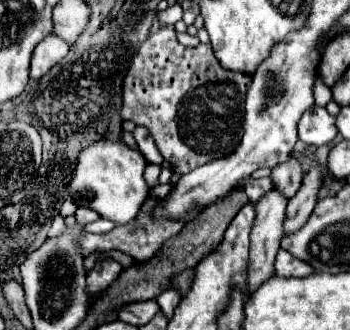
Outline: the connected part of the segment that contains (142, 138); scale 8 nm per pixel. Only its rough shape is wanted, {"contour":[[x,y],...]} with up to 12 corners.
{"contour":[[136,127],[134,135],[140,149],[152,163],[162,157],[146,129]]}

